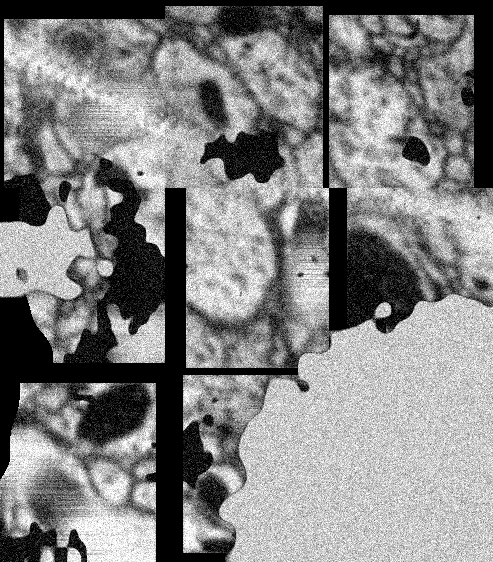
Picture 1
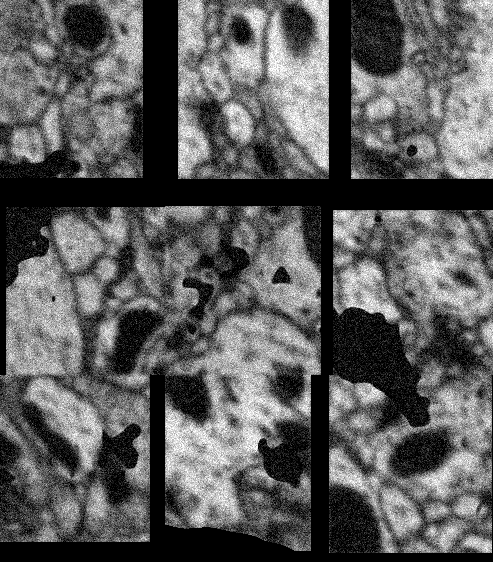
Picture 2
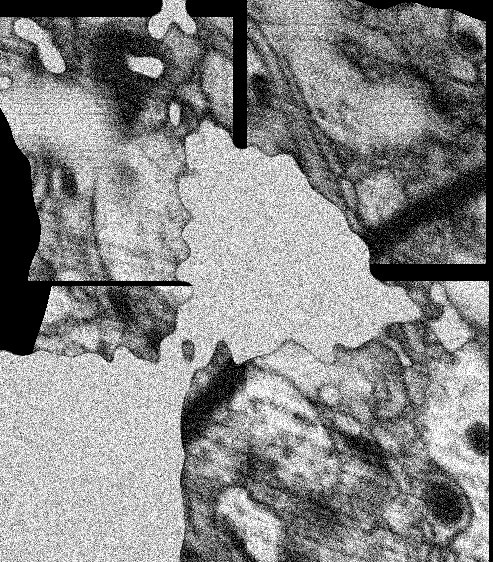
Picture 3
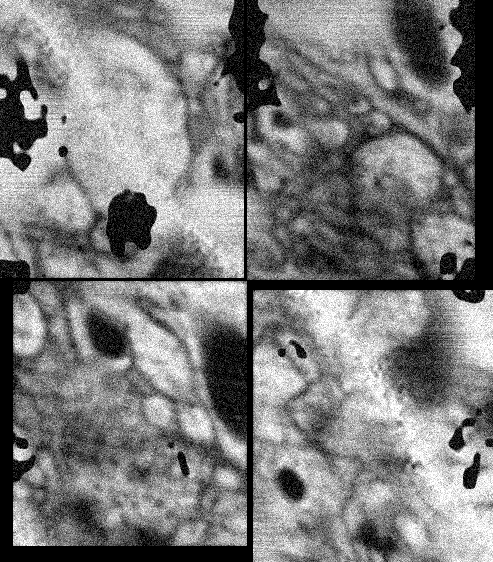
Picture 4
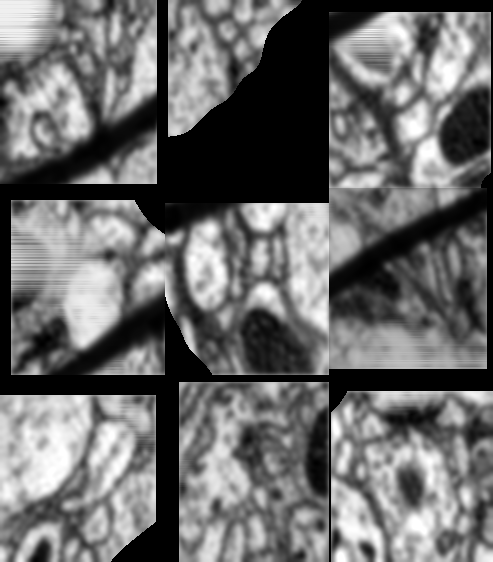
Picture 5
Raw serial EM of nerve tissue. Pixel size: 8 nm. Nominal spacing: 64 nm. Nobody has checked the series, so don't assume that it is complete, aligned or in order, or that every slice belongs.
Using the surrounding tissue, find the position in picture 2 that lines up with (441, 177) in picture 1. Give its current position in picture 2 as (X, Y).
(492, 318)

